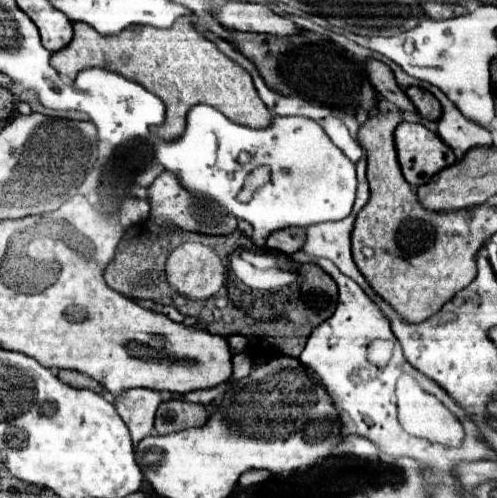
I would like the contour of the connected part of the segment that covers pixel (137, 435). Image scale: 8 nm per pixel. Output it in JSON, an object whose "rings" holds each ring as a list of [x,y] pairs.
{"rings":[[[130,389],[116,399],[118,415],[128,425],[134,443],[140,443],[146,435],[152,433],[154,413],[160,403],[162,395],[150,389]]]}

